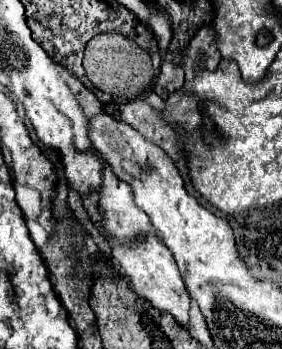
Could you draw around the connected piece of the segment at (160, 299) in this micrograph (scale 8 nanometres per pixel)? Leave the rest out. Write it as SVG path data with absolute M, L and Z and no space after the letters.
M155 236L155 240L143 240L143 244L135 244L135 248L115 248L115 244L111 244L113 248L113 262L125 272L127 282L131 284L131 288L145 298L153 308L161 310L161 312L169 312L175 316L175 320L189 330L189 296L187 290L183 286L179 268L171 256L171 252L165 248L165 244Z

